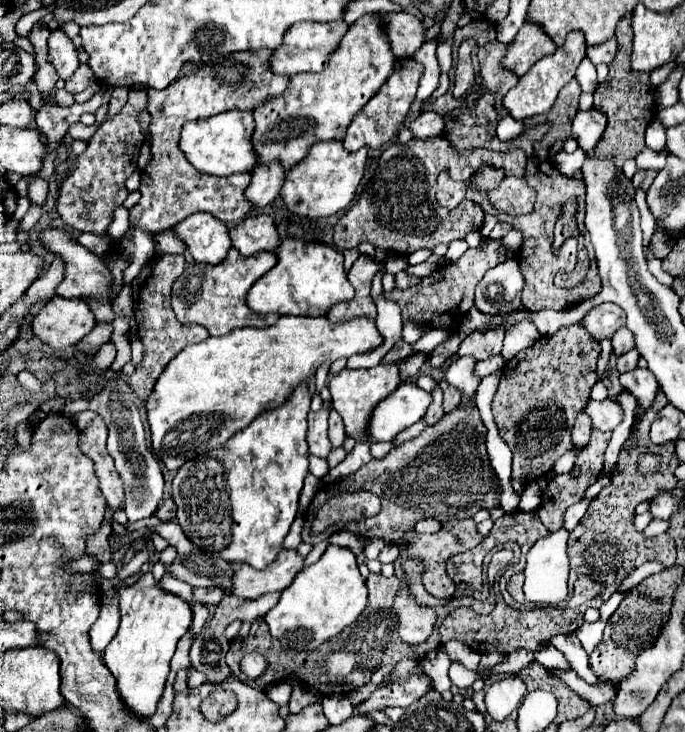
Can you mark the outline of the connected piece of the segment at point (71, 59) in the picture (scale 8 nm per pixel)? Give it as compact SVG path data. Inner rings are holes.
M56 29L56 31L50 33L48 59L54 65L60 79L68 79L70 75L74 75L74 71L80 65L78 49L74 47L72 39L62 33L62 29Z

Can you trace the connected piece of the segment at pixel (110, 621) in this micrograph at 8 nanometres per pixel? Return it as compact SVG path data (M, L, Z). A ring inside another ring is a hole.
M116 587L104 591L108 597L112 597L110 605L102 605L100 609L100 619L92 625L90 629L90 645L96 653L102 653L106 649L106 645L112 641L112 637L116 635L118 623L120 623L120 615L118 615L118 593Z

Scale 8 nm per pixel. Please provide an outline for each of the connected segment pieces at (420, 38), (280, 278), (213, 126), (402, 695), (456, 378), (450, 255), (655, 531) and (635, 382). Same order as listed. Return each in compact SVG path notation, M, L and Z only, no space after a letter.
M388 13L384 19L386 33L392 43L392 51L398 59L402 57L414 57L414 53L424 45L426 41L426 27L424 23L412 15L412 13Z
M284 239L274 249L278 263L260 277L248 291L248 305L256 313L280 313L280 315L326 315L330 305L348 301L354 297L354 287L350 285L346 271L342 267L342 251L326 245L322 241L304 239Z
M224 111L220 115L190 121L182 129L180 149L184 151L186 159L202 173L228 177L234 173L248 173L258 165L258 155L252 149L252 133L254 133L254 115L252 111Z
M414 673L406 679L396 679L384 689L376 689L368 701L356 707L356 713L370 715L384 707L410 707L432 691L432 679L426 673Z
M464 356L455 361L445 373L447 382L462 391L462 403L468 401L468 397L474 395L481 379L477 377L473 368L476 360L470 356Z
M455 240L449 244L444 259L450 263L457 261L466 252L468 248L469 247L465 240Z
M652 519L650 521L650 525L644 529L644 535L646 537L656 537L656 535L662 535L662 533L666 533L666 529L668 529L668 521L658 521L658 519Z
M636 367L628 373L622 373L620 383L626 391L630 391L638 399L640 409L646 409L648 405L652 405L656 393L660 389L656 377L652 377L652 371L650 369L640 369L640 367Z

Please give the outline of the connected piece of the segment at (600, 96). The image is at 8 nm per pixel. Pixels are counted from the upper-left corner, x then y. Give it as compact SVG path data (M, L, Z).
M626 13L616 29L618 53L616 59L610 63L610 73L604 83L600 83L594 91L594 109L604 113L608 119L608 127L594 149L594 159L612 161L616 167L622 167L626 161L634 159L644 145L644 129L648 121L656 115L656 99L654 87L646 73L634 73L630 69L630 53L632 53L632 27L630 27L632 13Z

